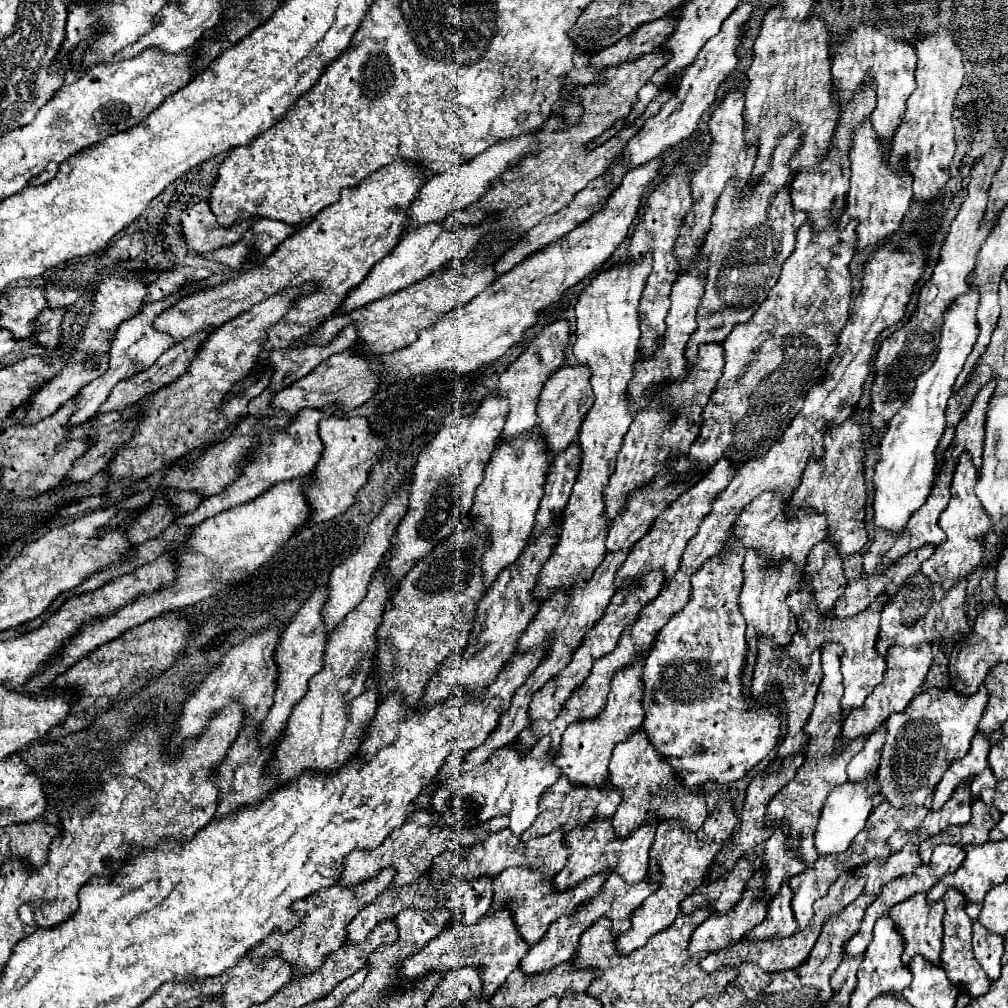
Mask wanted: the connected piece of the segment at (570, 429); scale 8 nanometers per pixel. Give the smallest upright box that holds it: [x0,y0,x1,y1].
[537,363,593,457]

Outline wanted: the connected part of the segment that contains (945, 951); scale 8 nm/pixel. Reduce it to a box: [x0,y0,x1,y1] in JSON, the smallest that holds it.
[941,889,989,997]

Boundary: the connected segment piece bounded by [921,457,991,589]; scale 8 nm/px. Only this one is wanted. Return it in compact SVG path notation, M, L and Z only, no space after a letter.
M959 457L951 481L951 499L947 509L939 517L939 525L945 531L947 539L941 545L937 545L935 553L921 565L921 571L943 589L951 589L961 577L969 577L983 559L985 547L981 541L991 527L991 519L985 513L985 509L981 509L981 503L973 493L975 483L977 483L977 467L973 465L971 457Z

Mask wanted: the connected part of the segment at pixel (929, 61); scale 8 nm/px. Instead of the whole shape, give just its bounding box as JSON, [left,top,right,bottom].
[889,27,963,201]

